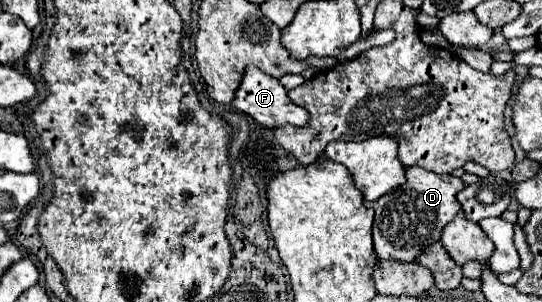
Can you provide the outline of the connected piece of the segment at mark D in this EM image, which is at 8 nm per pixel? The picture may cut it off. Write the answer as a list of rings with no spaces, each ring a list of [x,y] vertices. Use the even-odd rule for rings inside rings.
[[[406,168],[406,182],[382,198],[368,202],[374,208],[374,252],[380,260],[412,262],[422,248],[440,240],[442,228],[458,214],[460,204],[456,194],[464,188],[462,178],[452,174],[434,174],[422,168]]]

